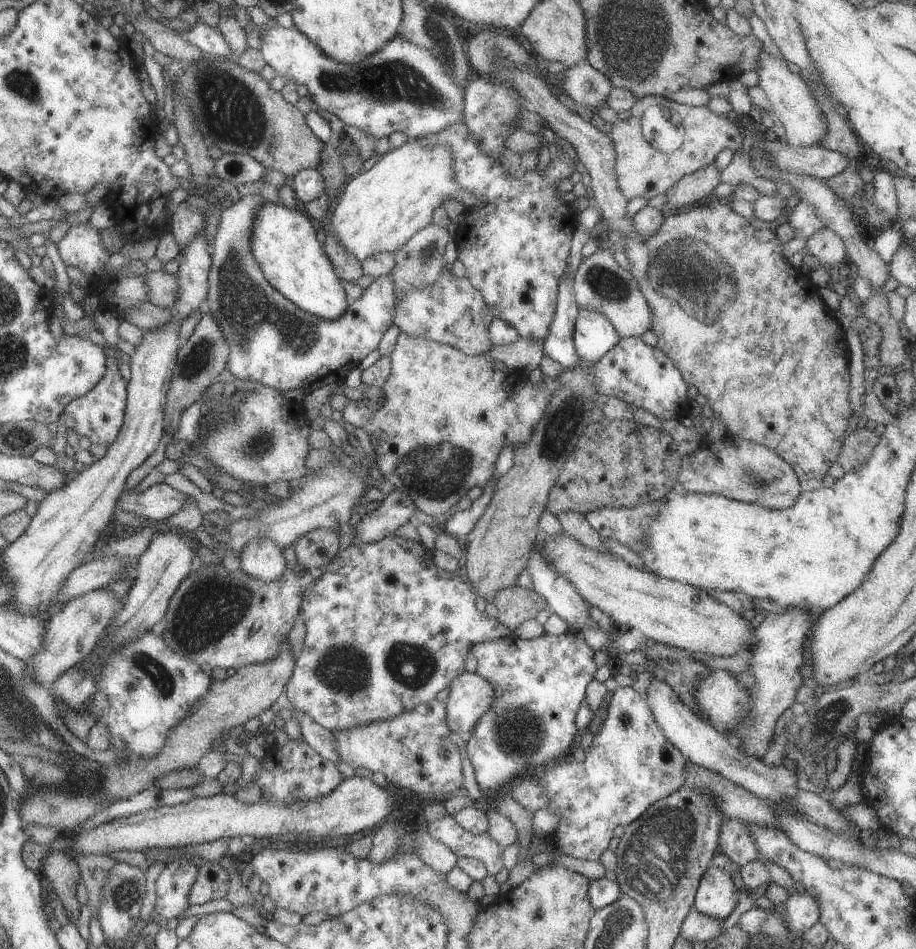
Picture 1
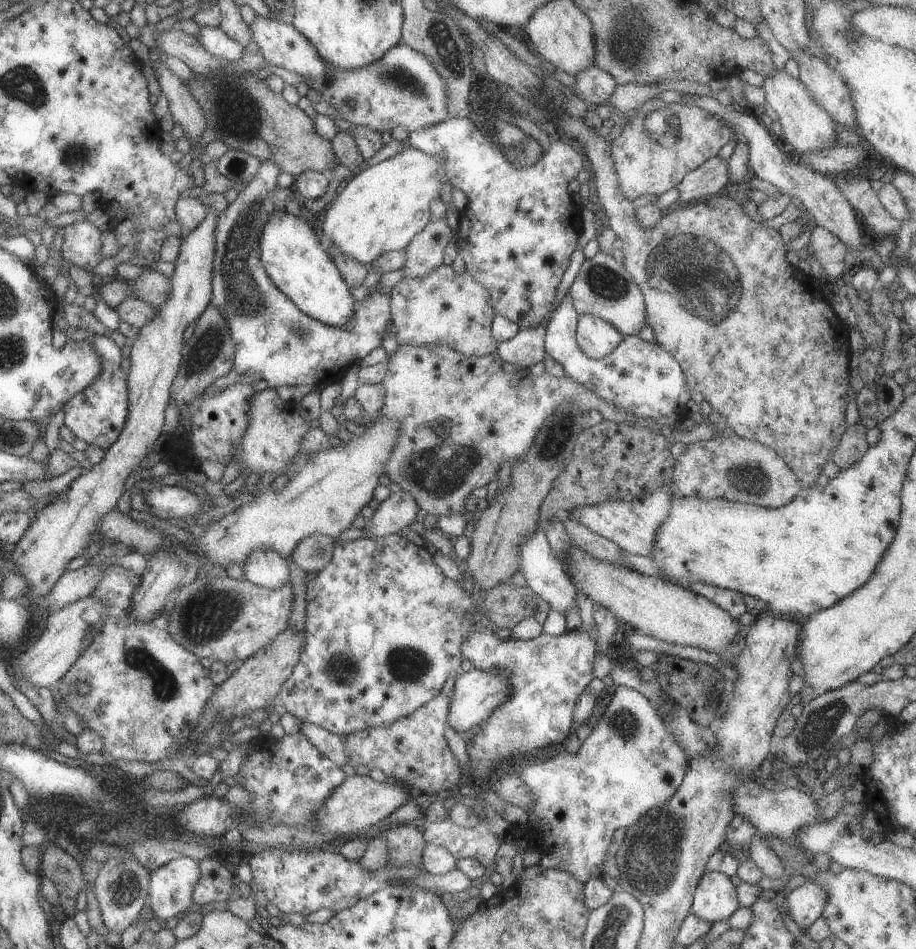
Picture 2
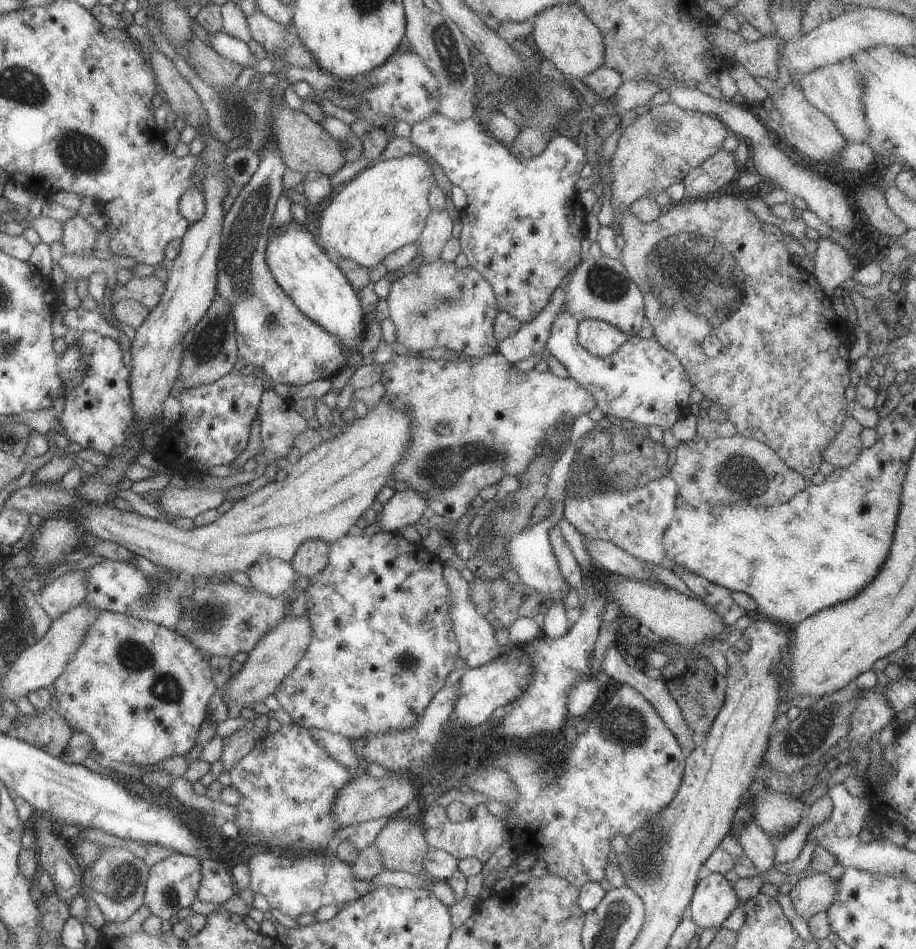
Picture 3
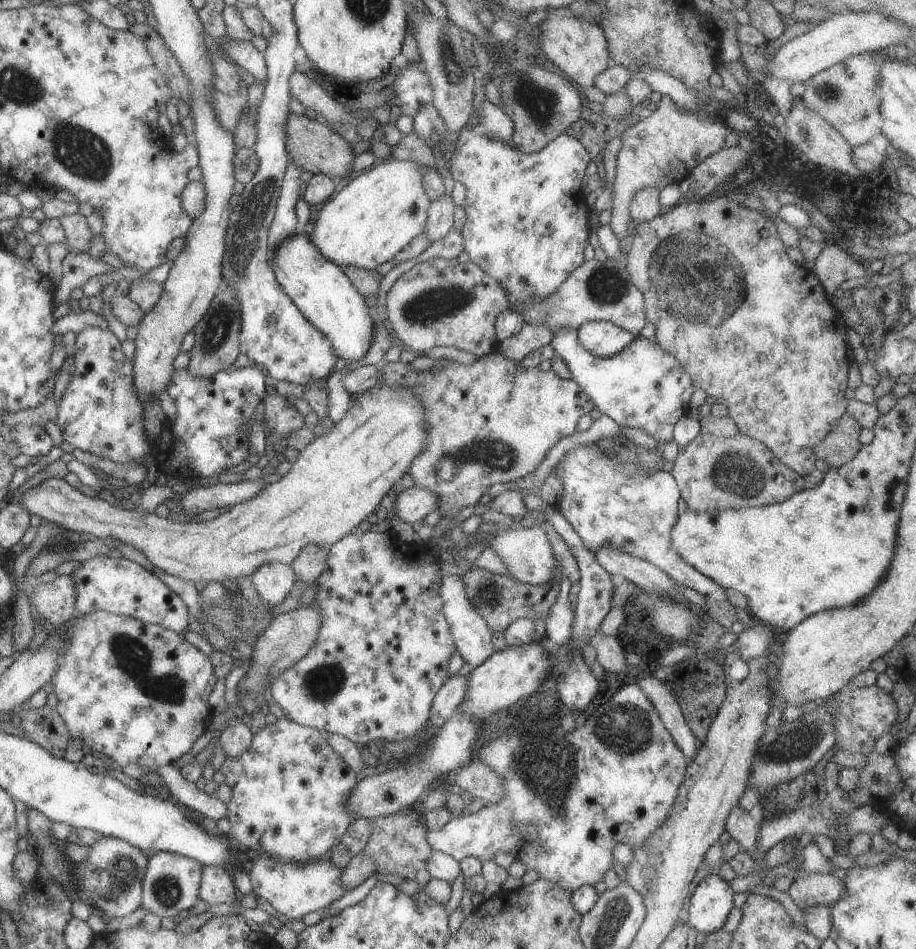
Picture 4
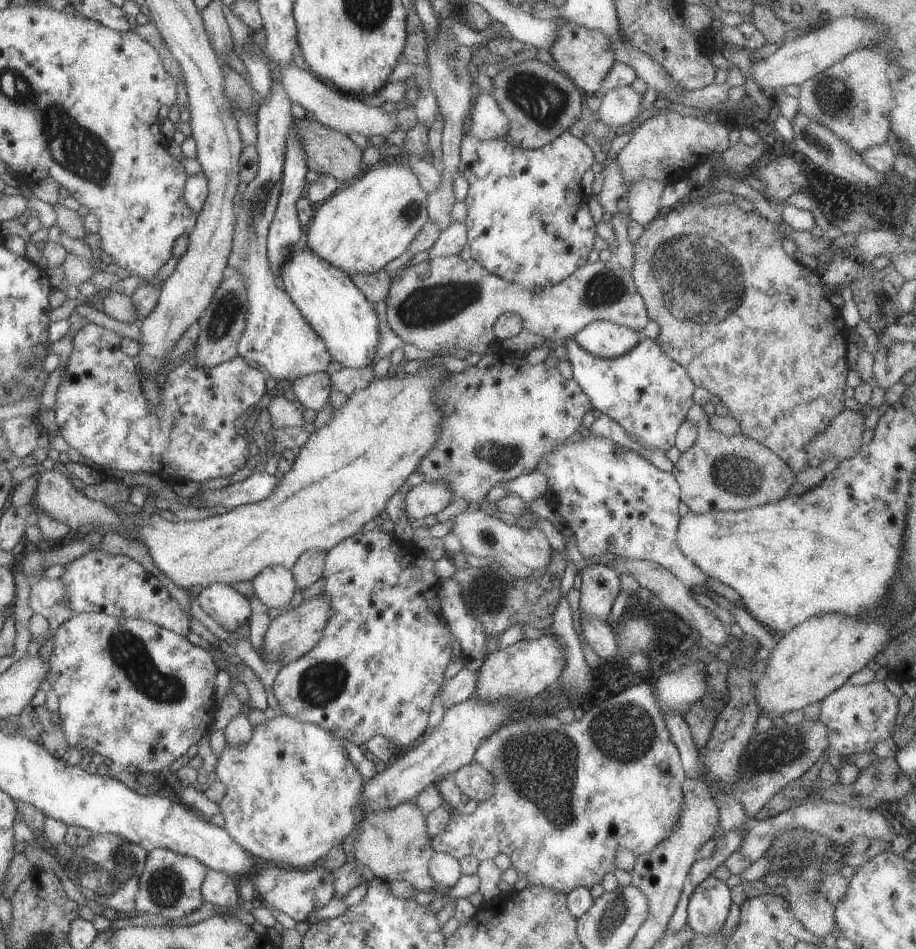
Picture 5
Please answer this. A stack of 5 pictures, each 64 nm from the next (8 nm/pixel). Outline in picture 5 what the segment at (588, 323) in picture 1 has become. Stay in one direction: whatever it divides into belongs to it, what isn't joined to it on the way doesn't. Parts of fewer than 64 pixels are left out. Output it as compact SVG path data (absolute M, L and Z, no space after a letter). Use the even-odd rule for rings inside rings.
M594 321L581 328L573 340L588 354L611 360L633 350L641 338L642 334L631 328L610 321Z

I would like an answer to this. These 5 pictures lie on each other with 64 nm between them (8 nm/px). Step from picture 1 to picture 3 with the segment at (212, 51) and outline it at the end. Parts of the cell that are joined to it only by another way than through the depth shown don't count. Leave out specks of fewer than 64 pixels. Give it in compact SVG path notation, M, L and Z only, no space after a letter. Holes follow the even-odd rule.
M222 31L208 34L207 44L219 56L223 56L226 60L235 62L235 64L239 64L243 68L252 67L258 62L258 59L251 54L251 43L245 43L237 40L237 38L231 38L231 36L224 34Z

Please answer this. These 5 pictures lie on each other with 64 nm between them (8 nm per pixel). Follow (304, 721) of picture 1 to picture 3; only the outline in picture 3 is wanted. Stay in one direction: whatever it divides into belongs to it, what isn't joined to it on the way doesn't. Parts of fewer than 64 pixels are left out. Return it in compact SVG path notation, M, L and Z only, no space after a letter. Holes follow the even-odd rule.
M309 729L309 734L315 738L318 746L321 746L325 752L343 768L356 769L359 758L355 756L353 744L350 740L340 736L339 734L332 734L328 731L319 729Z

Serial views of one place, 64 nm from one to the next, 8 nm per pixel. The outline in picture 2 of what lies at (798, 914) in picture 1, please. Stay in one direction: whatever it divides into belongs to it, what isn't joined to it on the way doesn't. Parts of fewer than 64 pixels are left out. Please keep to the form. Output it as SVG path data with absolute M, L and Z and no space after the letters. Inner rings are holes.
M804 882L801 886L789 891L785 899L790 911L791 921L799 929L807 929L809 924L821 916L827 904L827 892L815 882Z

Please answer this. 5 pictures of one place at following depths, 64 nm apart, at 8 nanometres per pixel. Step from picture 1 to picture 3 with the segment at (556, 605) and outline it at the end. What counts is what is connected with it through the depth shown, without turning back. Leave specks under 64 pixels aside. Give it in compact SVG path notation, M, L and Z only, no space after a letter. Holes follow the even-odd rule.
M547 518L539 524L523 528L521 532L517 532L509 538L509 542L505 544L505 550L509 556L509 569L515 570L520 583L545 594L553 602L559 602L559 600L566 598L570 587L564 582L563 576L559 572L557 560L548 540L548 531L553 527L553 524L555 524L555 518Z

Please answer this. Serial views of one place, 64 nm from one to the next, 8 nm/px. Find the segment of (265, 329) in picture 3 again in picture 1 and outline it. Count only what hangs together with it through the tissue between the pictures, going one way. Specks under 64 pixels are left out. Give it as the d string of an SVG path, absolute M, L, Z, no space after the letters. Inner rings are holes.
M259 195L241 197L229 208L220 210L219 224L211 246L211 264L208 270L208 291L203 309L216 320L216 324L228 341L227 368L236 380L251 380L271 387L280 393L303 389L305 394L325 384L341 384L345 374L357 367L359 361L377 348L381 336L392 324L395 296L390 276L381 275L361 291L356 300L335 319L317 318L302 311L280 292L277 292L259 270L249 245L254 212L264 200Z

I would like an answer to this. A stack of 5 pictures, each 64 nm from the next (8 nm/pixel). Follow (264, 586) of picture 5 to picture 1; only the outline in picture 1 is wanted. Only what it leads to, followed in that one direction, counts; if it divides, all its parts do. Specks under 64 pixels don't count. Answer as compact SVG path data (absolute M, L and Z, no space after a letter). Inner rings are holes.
M267 537L252 538L240 552L240 569L260 581L275 580L286 567L281 548Z

